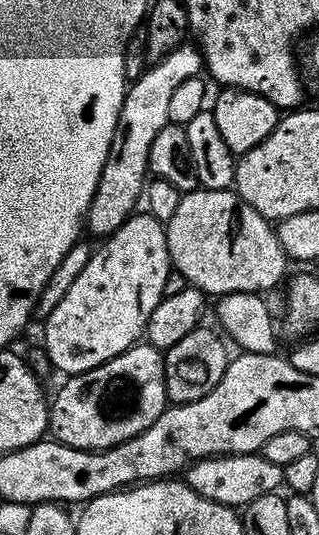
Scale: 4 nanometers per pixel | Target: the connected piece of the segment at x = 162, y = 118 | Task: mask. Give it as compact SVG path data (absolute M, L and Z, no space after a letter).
M185 45L174 49L174 53L170 53L165 59L151 64L136 79L127 84L122 109L118 113L118 125L114 129L114 137L110 145L110 153L102 169L98 189L94 189L94 197L88 206L87 230L92 230L94 234L100 235L99 237L107 237L119 229L137 210L136 202L141 202L145 194L146 180L150 175L148 169L150 145L154 145L154 137L158 137L158 129L168 124L170 97L174 89L182 85L182 81L197 78L201 74L203 65L204 58L200 55L199 47Z

